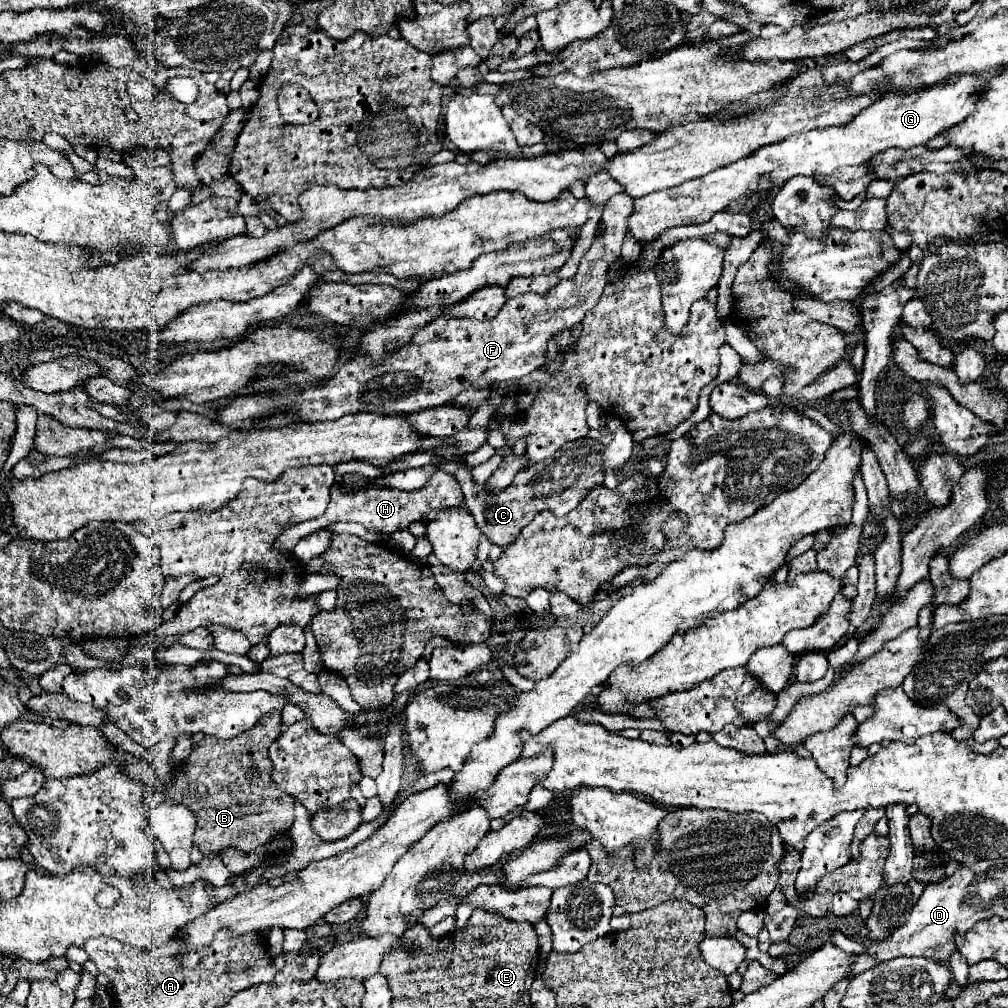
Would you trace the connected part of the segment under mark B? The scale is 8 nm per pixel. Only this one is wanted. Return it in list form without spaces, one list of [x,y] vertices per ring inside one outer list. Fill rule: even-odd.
[[[270,711],[258,719],[254,727],[244,731],[242,735],[222,741],[216,737],[206,737],[198,747],[192,749],[192,755],[178,767],[174,767],[174,781],[166,789],[168,799],[178,801],[196,813],[198,825],[194,833],[194,845],[204,855],[218,855],[226,847],[236,847],[244,853],[254,851],[258,845],[268,843],[272,837],[278,837],[290,831],[294,823],[294,797],[286,795],[286,791],[278,789],[270,777],[272,763],[268,759],[268,747],[280,735],[280,711]]]

